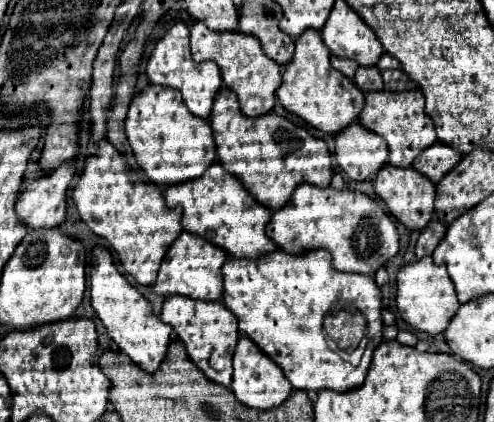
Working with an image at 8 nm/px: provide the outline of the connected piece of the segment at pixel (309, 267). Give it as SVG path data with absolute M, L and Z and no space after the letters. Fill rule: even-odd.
M276 250L268 256L256 258L256 260L238 260L228 258L228 262L222 268L224 272L224 306L238 318L240 332L248 336L254 344L262 348L264 354L268 354L286 374L294 390L306 390L306 392L320 392L320 390L334 390L334 392L350 392L354 388L360 388L364 384L364 378L368 374L372 352L382 342L382 294L380 288L374 282L374 276L366 274L346 274L332 266L332 256L326 250L314 250L304 256L290 256L284 250ZM346 300L352 302L368 322L368 336L370 344L364 352L364 358L360 366L352 366L350 362L342 360L336 352L328 348L326 336L324 336L324 316L330 310L332 304Z

